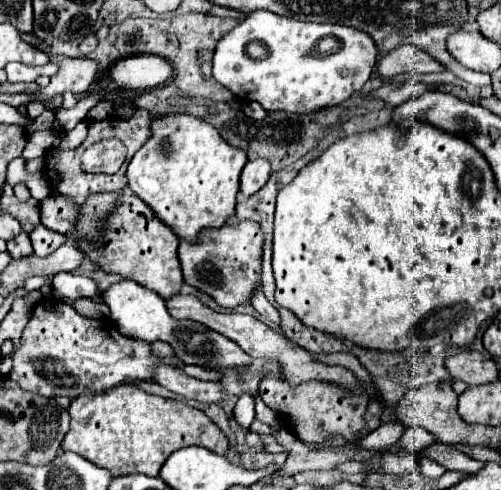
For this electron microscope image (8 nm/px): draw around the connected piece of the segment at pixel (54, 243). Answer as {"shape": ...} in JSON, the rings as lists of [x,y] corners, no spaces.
{"shape":[[[38,226],[30,232],[30,240],[32,240],[32,246],[34,246],[34,254],[36,256],[48,256],[50,252],[54,252],[60,244],[64,244],[68,238],[58,234],[58,232],[52,232],[48,230],[46,226]]]}

